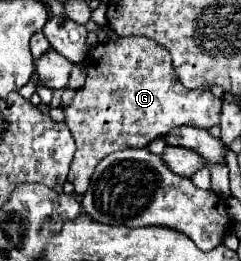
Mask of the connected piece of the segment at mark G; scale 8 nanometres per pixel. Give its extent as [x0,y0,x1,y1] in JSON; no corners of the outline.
[63,35,223,193]

